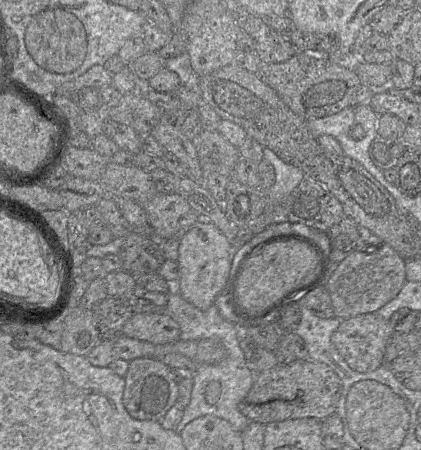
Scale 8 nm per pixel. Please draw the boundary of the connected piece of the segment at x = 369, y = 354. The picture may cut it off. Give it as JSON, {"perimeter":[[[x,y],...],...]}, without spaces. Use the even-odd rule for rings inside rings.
{"perimeter":[[[367,313],[341,320],[331,342],[352,370],[368,373],[383,364],[391,336],[389,320]]]}

